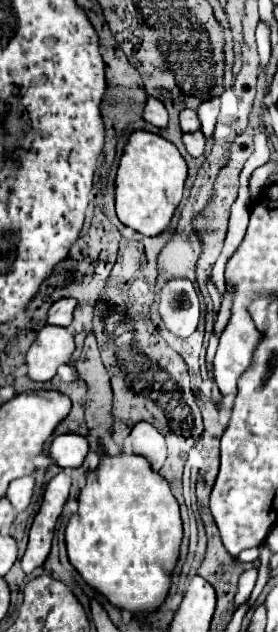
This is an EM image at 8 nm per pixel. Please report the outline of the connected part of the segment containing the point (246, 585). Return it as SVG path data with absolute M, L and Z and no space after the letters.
M250 568L250 570L244 570L244 572L240 574L238 592L236 592L236 598L234 598L234 608L240 608L244 602L250 600L250 594L252 594L252 590L254 590L256 578L258 578L258 568Z

